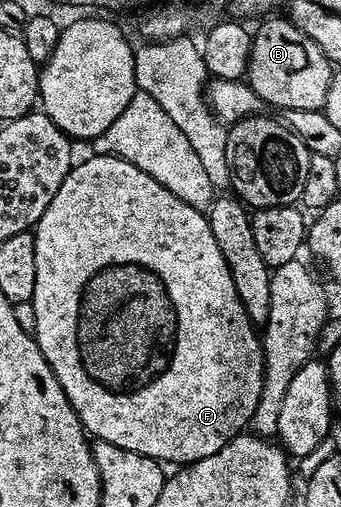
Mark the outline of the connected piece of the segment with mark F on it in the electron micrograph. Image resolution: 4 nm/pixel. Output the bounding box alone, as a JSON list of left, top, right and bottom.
[32,155,264,467]

